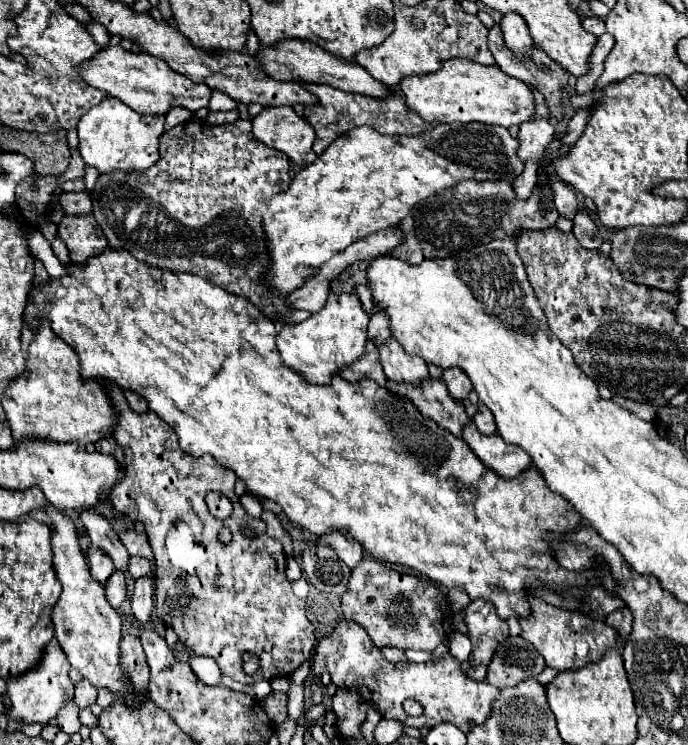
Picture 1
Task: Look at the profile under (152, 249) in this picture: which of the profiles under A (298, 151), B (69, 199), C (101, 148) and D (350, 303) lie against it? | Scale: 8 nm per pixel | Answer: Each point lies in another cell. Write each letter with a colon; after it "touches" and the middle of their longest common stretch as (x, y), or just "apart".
A: touches (268, 145)
B: touches (91, 200)
C: touches (139, 171)
D: touches (298, 322)

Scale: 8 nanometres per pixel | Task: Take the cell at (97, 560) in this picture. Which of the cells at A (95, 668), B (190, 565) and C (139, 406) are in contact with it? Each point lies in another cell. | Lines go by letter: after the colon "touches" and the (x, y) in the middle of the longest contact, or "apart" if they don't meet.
A: touches (91, 573)
B: apart
C: apart

